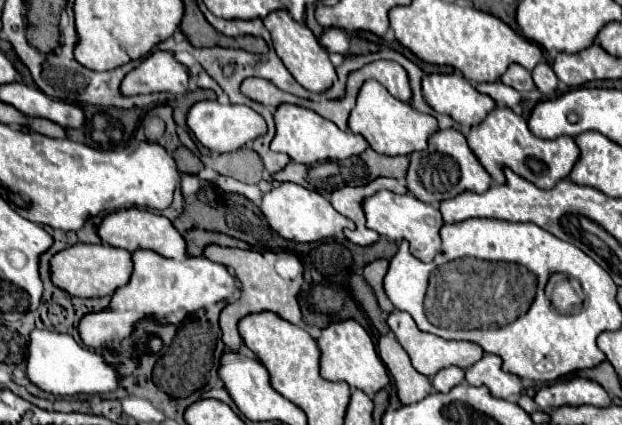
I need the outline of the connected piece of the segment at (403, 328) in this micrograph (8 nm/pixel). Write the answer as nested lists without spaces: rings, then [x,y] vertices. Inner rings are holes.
[[[393,311],[389,315],[387,323],[389,323],[391,331],[395,333],[397,341],[401,343],[401,347],[409,353],[413,367],[419,373],[427,375],[427,377],[433,377],[437,371],[441,371],[445,367],[451,367],[451,365],[467,369],[467,367],[471,367],[473,363],[477,363],[483,357],[483,349],[477,343],[471,343],[471,341],[447,341],[447,339],[441,339],[437,335],[421,331],[417,327],[417,323],[413,321],[413,317],[409,313],[405,313],[405,311]]]

